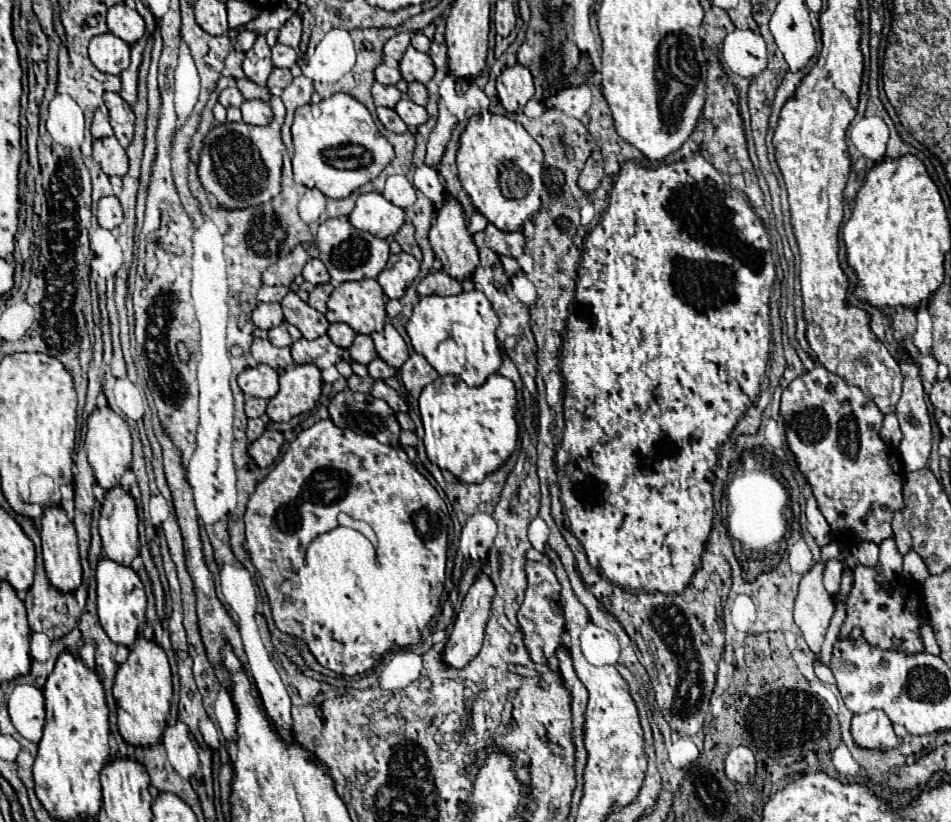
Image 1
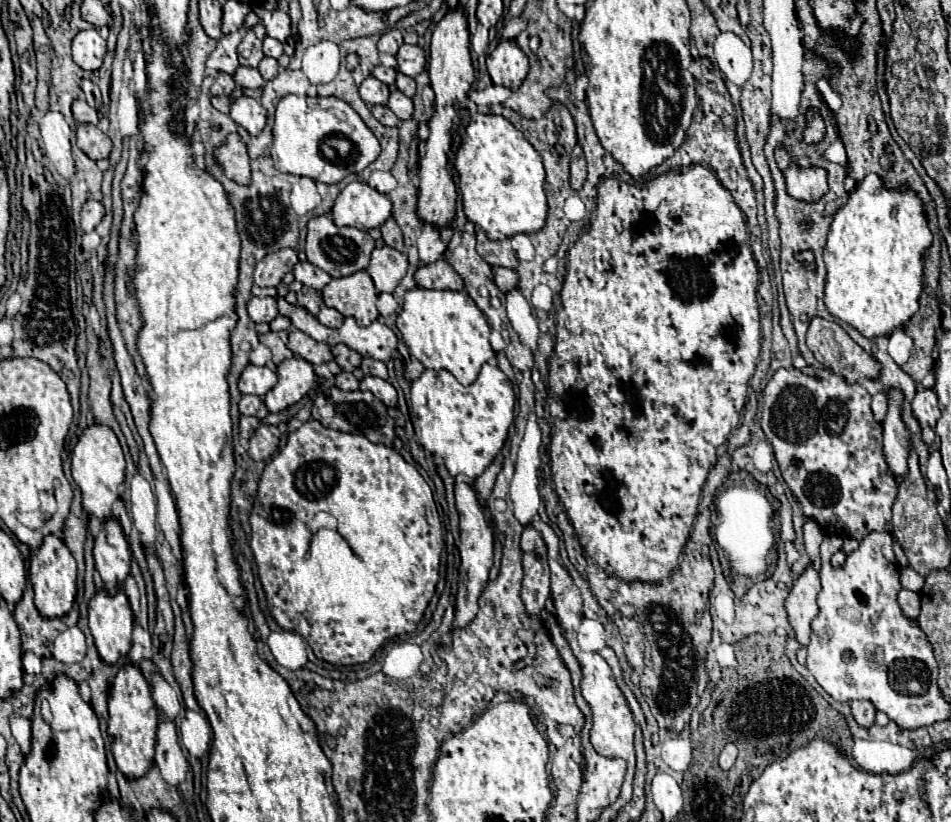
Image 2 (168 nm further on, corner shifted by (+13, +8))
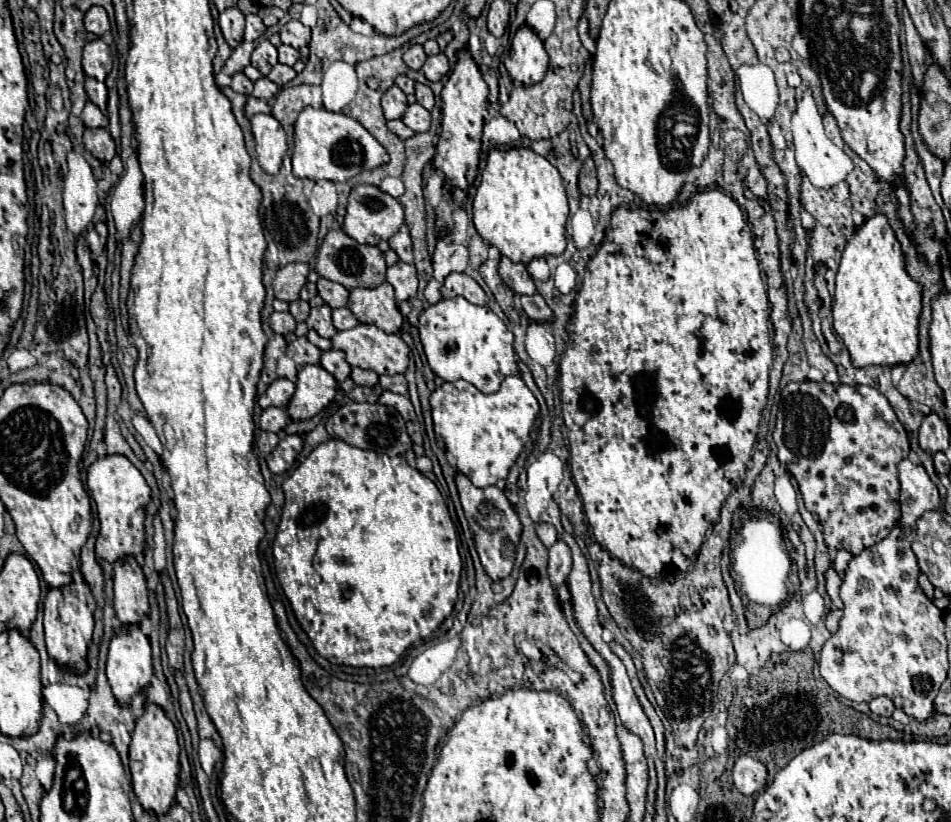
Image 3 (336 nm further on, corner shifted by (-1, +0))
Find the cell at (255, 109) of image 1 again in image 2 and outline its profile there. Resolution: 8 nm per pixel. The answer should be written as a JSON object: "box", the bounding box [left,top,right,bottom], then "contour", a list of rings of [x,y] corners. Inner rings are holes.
{"box":[231,96,267,134],"contour":[[[241,96],[231,106],[231,118],[239,126],[249,130],[251,134],[259,134],[263,130],[263,126],[265,126],[267,112],[265,112],[265,108],[257,100],[253,100],[249,96]]]}

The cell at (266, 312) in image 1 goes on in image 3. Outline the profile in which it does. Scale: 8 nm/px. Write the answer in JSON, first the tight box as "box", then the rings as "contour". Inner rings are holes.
{"box":[269,312,295,334],"contour":[[[273,312],[271,318],[269,318],[269,324],[271,324],[271,330],[275,334],[289,334],[295,330],[295,320],[289,312]]]}

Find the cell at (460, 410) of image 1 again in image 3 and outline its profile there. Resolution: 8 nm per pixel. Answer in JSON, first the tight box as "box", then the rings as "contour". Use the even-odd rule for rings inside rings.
{"box":[431,376,539,488],"contour":[[[509,376],[499,392],[483,394],[465,380],[445,382],[431,394],[435,432],[445,440],[445,448],[455,456],[457,470],[475,486],[485,488],[505,480],[519,458],[539,414],[539,402],[519,376]]]}

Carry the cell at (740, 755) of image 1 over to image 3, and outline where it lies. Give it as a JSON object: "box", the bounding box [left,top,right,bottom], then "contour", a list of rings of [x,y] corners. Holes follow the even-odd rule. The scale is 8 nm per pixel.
{"box":[733,756,767,796],"contour":[[[741,756],[733,768],[733,782],[741,794],[751,796],[751,794],[765,788],[767,768],[763,762],[759,762],[751,756]]]}

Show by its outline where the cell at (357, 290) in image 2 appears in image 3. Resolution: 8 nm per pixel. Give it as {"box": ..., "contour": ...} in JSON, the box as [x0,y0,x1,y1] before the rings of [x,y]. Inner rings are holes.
{"box":[347,282,403,334],"contour":[[[383,282],[377,288],[355,288],[349,294],[347,308],[363,324],[373,324],[387,334],[397,334],[403,324],[403,316],[397,308],[393,286]]]}

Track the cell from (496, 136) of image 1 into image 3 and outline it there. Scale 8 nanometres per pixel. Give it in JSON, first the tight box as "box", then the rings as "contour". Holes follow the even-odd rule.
{"box":[473,148,569,264],"contour":[[[529,148],[491,150],[481,184],[473,198],[473,224],[481,238],[495,246],[511,262],[527,264],[533,258],[565,252],[565,224],[569,204],[559,170]]]}

